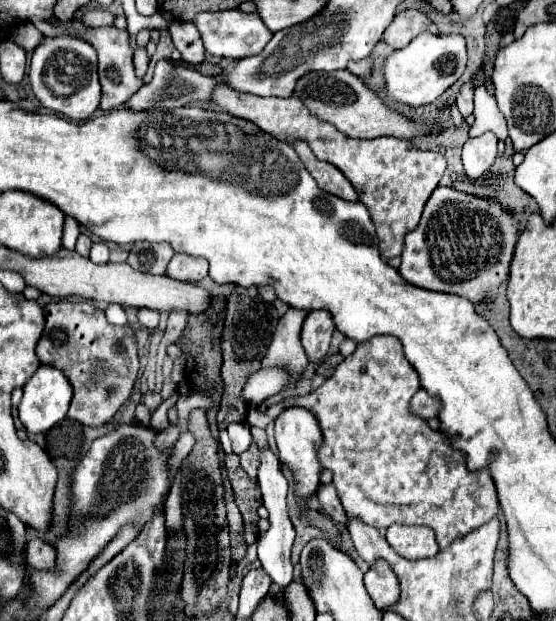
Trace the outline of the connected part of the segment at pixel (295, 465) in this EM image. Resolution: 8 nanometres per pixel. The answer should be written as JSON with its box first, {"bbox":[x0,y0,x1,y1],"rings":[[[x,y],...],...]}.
{"bbox":[274,406,322,498],"rings":[[[300,406],[284,408],[276,416],[274,422],[276,422],[274,434],[276,434],[276,444],[278,444],[278,456],[284,464],[290,466],[290,470],[294,474],[296,496],[298,498],[308,498],[320,486],[318,476],[322,472],[322,466],[318,462],[318,448],[320,448],[320,442],[322,442],[322,432],[318,428],[318,422],[314,420],[314,416],[308,410],[302,410]]]}

